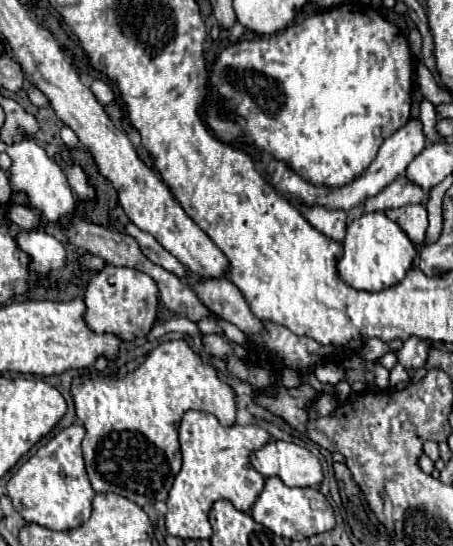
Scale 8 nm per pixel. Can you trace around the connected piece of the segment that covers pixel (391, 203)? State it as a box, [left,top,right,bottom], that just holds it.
[363,176,427,212]

